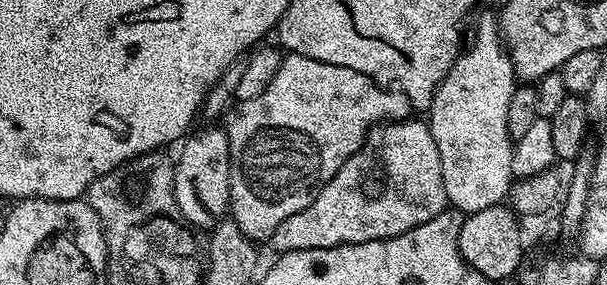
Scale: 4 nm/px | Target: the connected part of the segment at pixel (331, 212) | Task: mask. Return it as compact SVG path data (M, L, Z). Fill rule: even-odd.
M415 120L389 121L376 125L367 134L367 139L361 148L343 164L341 171L337 171L337 175L333 175L333 179L329 179L329 183L315 194L313 203L309 203L309 207L305 207L305 211L297 211L297 215L289 215L289 219L285 219L281 223L281 227L277 227L277 231L273 231L273 235L269 238L269 245L272 245L276 249L274 252L282 255L284 253L292 253L293 251L332 249L338 245L356 245L357 243L365 243L366 241L389 239L393 235L401 235L421 223L429 223L429 219L433 219L437 215L444 213L448 208L449 202L445 195L445 179L441 179L441 155L437 151L437 143L433 143L433 135L431 134L428 122L426 120Z

